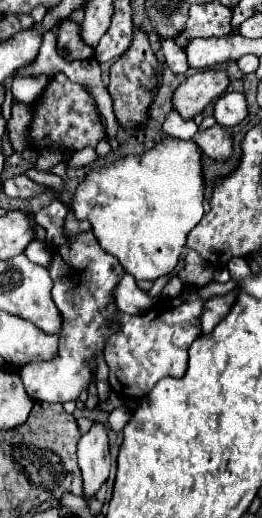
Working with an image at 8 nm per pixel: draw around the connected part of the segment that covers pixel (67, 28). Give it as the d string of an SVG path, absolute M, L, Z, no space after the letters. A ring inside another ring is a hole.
M64 22L58 28L58 36L56 36L56 46L64 50L64 58L68 62L72 60L86 60L94 56L94 50L80 44L80 26L76 22Z

